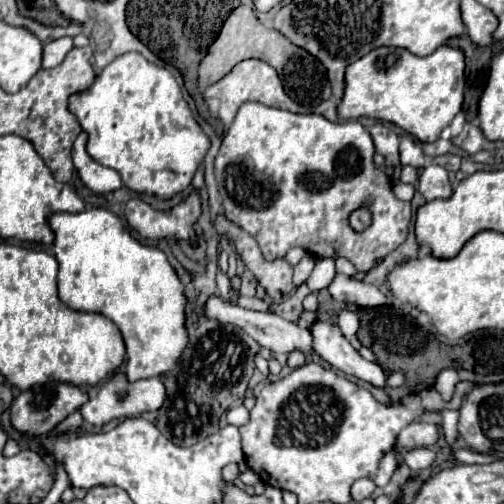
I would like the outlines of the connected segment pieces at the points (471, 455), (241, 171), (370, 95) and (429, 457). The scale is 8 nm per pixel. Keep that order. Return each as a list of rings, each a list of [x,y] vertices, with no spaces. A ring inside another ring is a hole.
[[[468,448],[466,450],[452,450],[452,458],[458,462],[464,462],[464,464],[490,464],[492,460],[496,460],[490,454],[480,454],[480,452],[474,452]]]
[[[258,102],[240,106],[216,156],[216,182],[228,220],[258,240],[266,260],[284,258],[294,246],[306,248],[316,258],[346,258],[356,270],[368,272],[378,258],[396,250],[412,220],[410,202],[400,202],[392,192],[392,182],[382,168],[374,166],[374,142],[370,132],[356,120],[330,122],[320,114],[292,114]],[[356,208],[368,208],[376,228],[356,232],[348,218]]]
[[[440,46],[430,56],[414,56],[404,48],[376,48],[362,56],[358,62],[350,64],[346,70],[346,90],[344,98],[338,106],[338,116],[348,118],[376,118],[382,122],[392,122],[400,128],[404,128],[408,134],[416,136],[420,142],[434,142],[440,132],[452,122],[452,118],[462,108],[462,96],[464,96],[464,54],[458,48],[452,46]]]
[[[412,448],[404,454],[404,462],[408,464],[410,470],[430,468],[432,460],[434,460],[434,452],[430,448]]]

